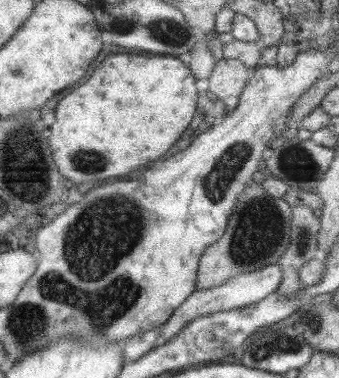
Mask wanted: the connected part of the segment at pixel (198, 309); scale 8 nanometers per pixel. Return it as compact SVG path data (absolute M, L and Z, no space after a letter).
M279 264L265 265L261 269L250 271L249 273L242 273L233 279L227 280L227 283L212 287L209 289L194 289L179 307L173 310L173 313L167 318L165 323L158 326L158 336L153 343L154 347L165 345L170 339L175 337L181 329L186 327L190 321L203 317L208 313L215 313L216 311L225 311L226 309L237 309L238 307L245 307L251 303L257 303L270 293L273 293L279 285L282 278L282 271Z

